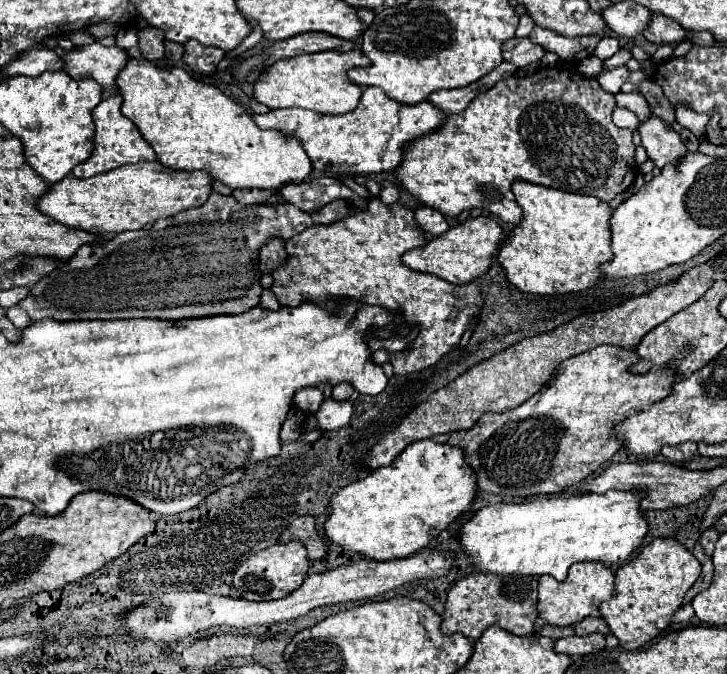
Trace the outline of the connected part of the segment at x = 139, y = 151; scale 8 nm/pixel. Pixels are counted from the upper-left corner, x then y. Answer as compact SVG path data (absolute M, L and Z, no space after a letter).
M110 96L106 100L102 100L96 108L94 108L94 124L96 124L96 136L94 136L94 152L92 156L84 162L84 166L76 166L74 168L74 176L76 178L90 178L102 172L110 172L112 168L120 168L124 164L136 164L136 162L154 162L156 160L156 152L152 150L152 146L142 138L142 134L138 132L138 128L134 126L132 120L124 118L120 112L122 106L122 98L120 96Z

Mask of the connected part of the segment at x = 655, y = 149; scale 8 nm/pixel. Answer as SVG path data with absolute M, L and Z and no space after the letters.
M650 116L648 120L640 122L638 126L642 146L648 152L648 158L658 166L664 168L666 164L676 164L680 156L686 154L686 146L682 144L678 132L658 116Z

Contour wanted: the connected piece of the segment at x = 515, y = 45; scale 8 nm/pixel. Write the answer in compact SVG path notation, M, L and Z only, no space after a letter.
M514 38L508 44L504 44L504 60L512 62L520 68L528 66L532 62L540 62L540 58L544 54L546 54L546 50L528 38Z

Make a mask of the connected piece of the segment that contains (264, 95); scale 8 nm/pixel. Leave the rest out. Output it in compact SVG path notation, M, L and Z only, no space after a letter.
M328 50L320 54L304 54L276 62L254 84L254 98L268 108L308 108L320 114L346 114L352 112L362 96L362 88L348 80L348 70L368 66L370 58L360 50L340 52Z

